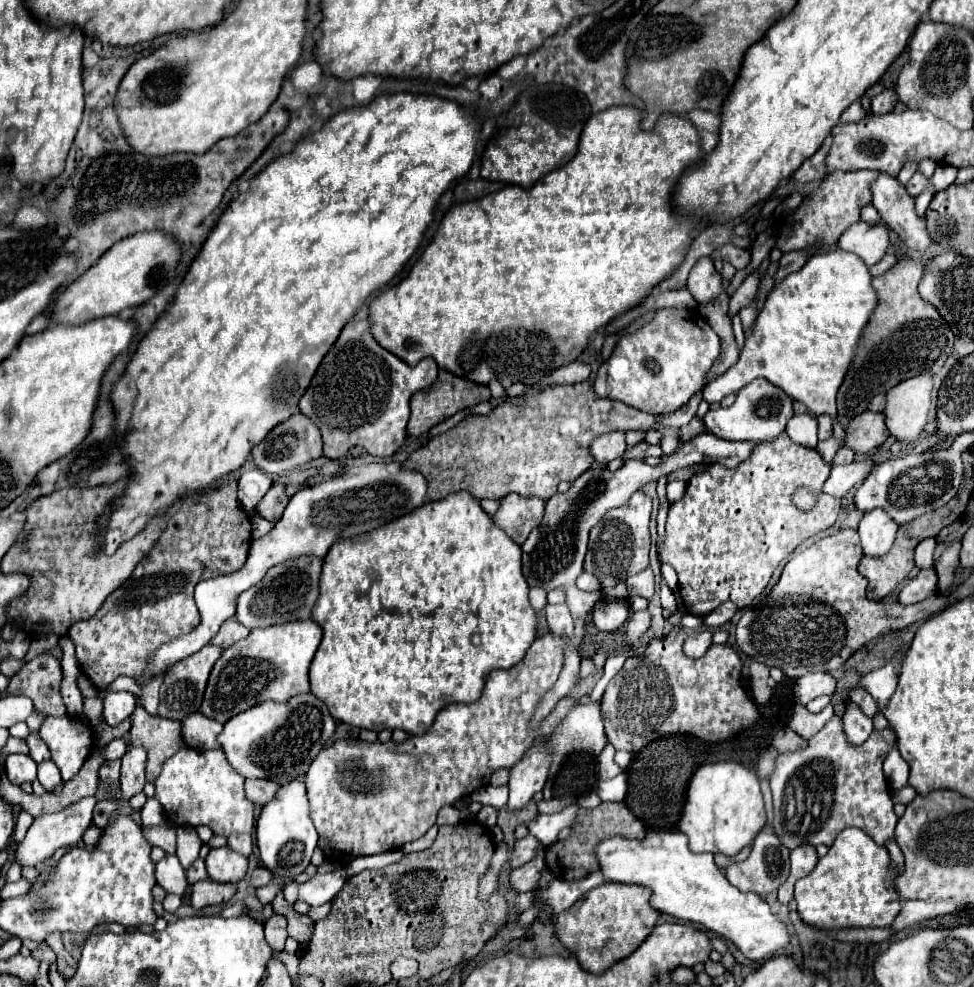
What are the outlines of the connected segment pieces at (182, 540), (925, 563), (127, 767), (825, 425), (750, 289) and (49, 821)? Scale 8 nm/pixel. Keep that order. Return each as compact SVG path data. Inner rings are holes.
M235 480L211 490L203 490L199 496L183 498L179 512L169 518L161 538L148 554L157 555L157 562L155 558L153 562L151 558L143 560L143 576L133 576L103 602L101 610L93 618L75 622L69 628L67 634L75 644L81 670L99 690L109 686L117 676L137 676L137 672L141 672L141 664L145 664L145 656L149 656L149 652L153 652L157 644L171 640L173 636L191 632L199 624L199 612L193 602L193 588L197 586L197 582L203 578L214 578L219 574L231 574L241 570L249 556L249 546L251 518L237 502Z
M927 538L919 542L915 548L915 564L917 568L931 568L933 566L933 552L935 552L935 538Z
M131 746L123 756L121 764L121 794L123 798L131 798L133 794L143 790L145 784L145 762L147 752L143 746Z
M821 414L821 416L817 416L817 422L819 422L819 440L831 438L833 436L833 418L827 414Z
M753 272L753 274L747 276L747 280L731 296L731 302L729 302L729 318L733 318L741 308L753 304L755 294L757 294L757 286L759 286L759 276L757 276L757 272Z
M89 796L89 798L81 798L79 802L71 804L69 808L57 812L57 814L43 814L39 818L33 820L31 828L27 830L27 836L25 840L17 846L17 852L15 852L15 860L21 864L21 866L37 866L41 862L45 862L47 858L53 856L53 852L57 848L65 848L65 846L77 846L83 838L83 832L91 826L91 814L93 814L93 808L95 808L95 798Z

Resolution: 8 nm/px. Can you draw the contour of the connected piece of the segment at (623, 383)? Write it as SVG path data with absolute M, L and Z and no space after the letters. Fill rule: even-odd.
M665 308L639 330L625 334L593 382L599 398L619 400L649 414L669 414L683 408L703 386L713 362L721 356L721 338L697 310Z

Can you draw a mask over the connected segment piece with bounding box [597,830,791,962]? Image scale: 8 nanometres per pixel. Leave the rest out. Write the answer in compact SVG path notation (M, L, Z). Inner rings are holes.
M653 830L641 842L613 836L597 846L597 860L609 882L639 884L649 888L649 902L655 910L677 920L703 924L707 930L733 942L753 962L783 954L789 946L789 928L771 914L767 902L755 892L741 892L731 886L723 872L715 866L713 854L691 852L687 836L681 832Z

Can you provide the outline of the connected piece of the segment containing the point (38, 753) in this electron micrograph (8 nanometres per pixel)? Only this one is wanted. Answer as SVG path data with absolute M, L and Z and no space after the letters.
M33 732L29 738L27 738L27 746L29 746L29 756L37 762L37 764L41 764L41 762L45 762L45 760L49 760L51 756L51 752L49 752L49 748L47 748L47 744L45 742L41 742L39 740L39 736Z

